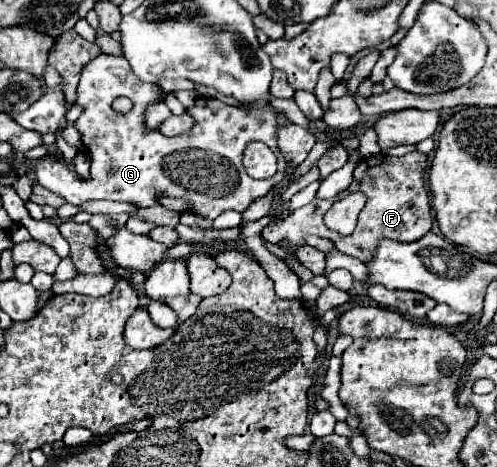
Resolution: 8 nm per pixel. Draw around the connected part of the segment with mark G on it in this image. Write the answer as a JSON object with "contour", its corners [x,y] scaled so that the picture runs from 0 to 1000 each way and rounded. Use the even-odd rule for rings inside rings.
{"contour":[[[203,113],[179,131],[167,143],[155,182],[151,225],[167,229],[167,242],[151,259],[151,272],[163,285],[171,323],[183,340],[183,383],[159,383],[133,347],[93,334],[70,353],[74,392],[147,439],[187,426],[219,426],[276,443],[308,443],[324,435],[324,422],[340,422],[376,430],[380,452],[392,460],[433,469],[449,452],[493,452],[505,430],[537,418],[549,396],[569,388],[573,343],[557,319],[553,251],[545,238],[493,238],[441,212],[400,208],[396,221],[376,233],[392,255],[388,276],[360,293],[332,293],[292,268],[292,238],[320,216],[320,199],[324,186],[284,178],[243,118],[231,122]],[[243,203],[268,216],[260,242],[235,242],[223,233],[223,216]],[[505,302],[537,306],[555,332],[557,370],[545,383],[521,388],[493,370],[485,336],[493,310]]]}

